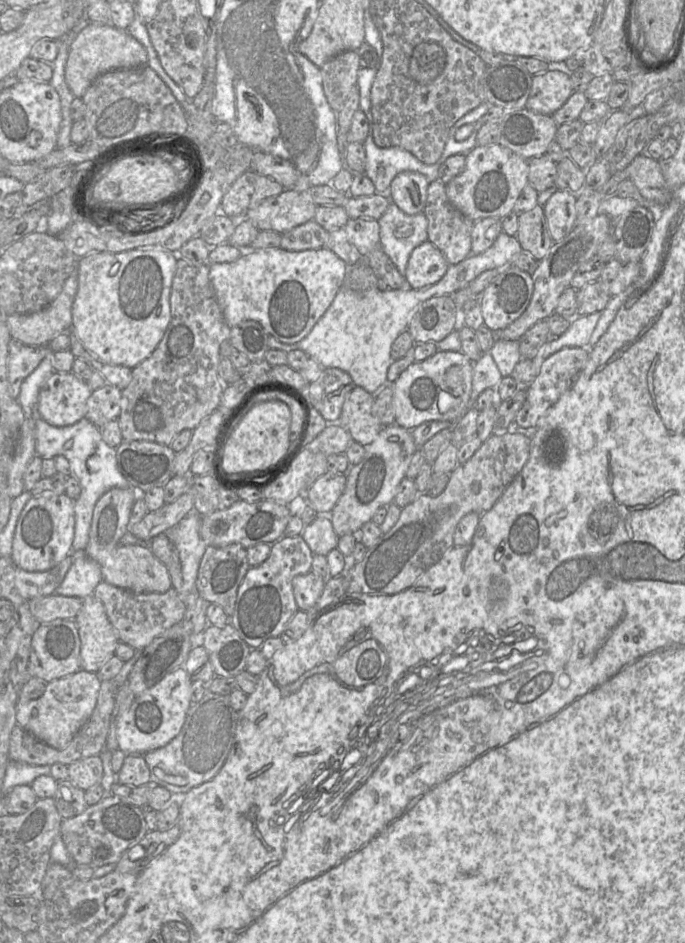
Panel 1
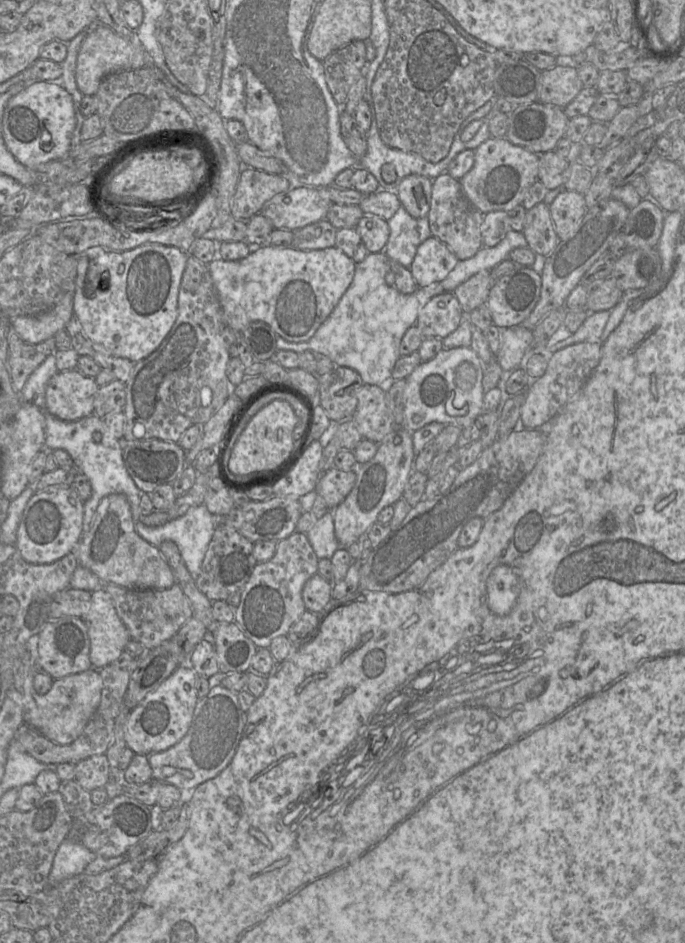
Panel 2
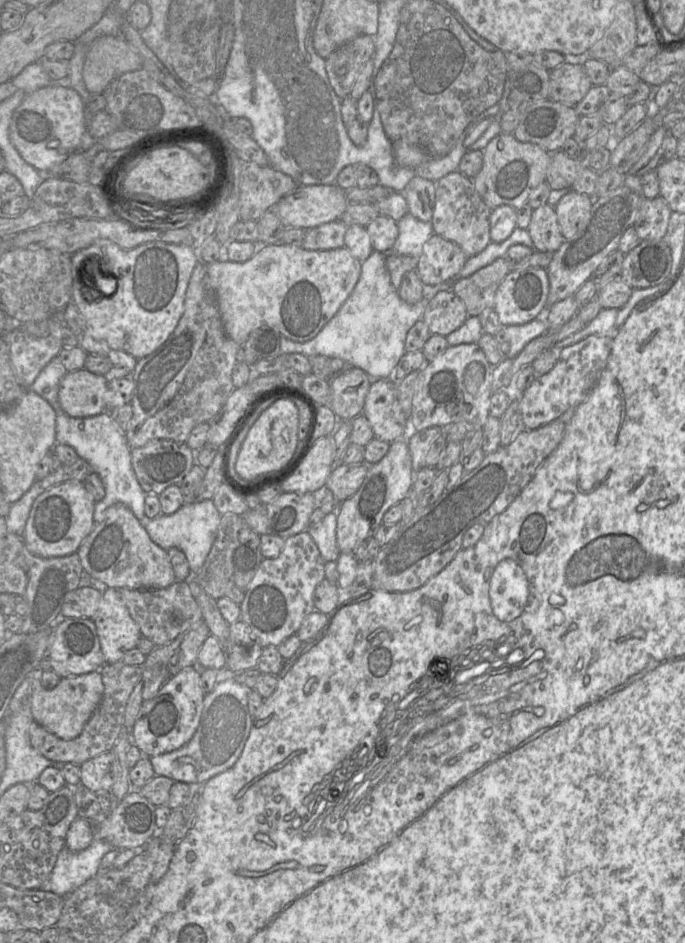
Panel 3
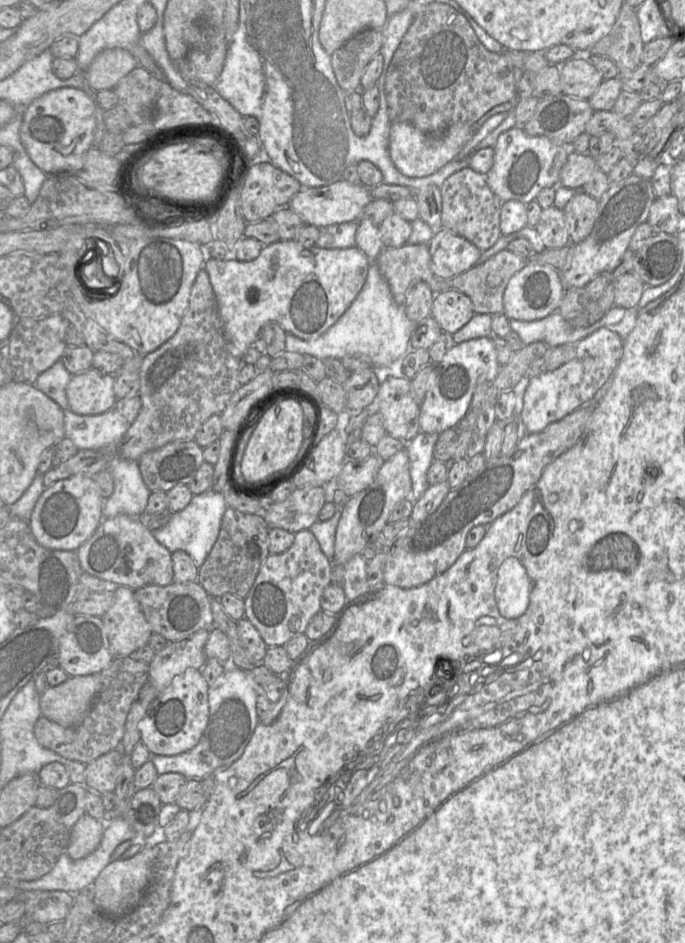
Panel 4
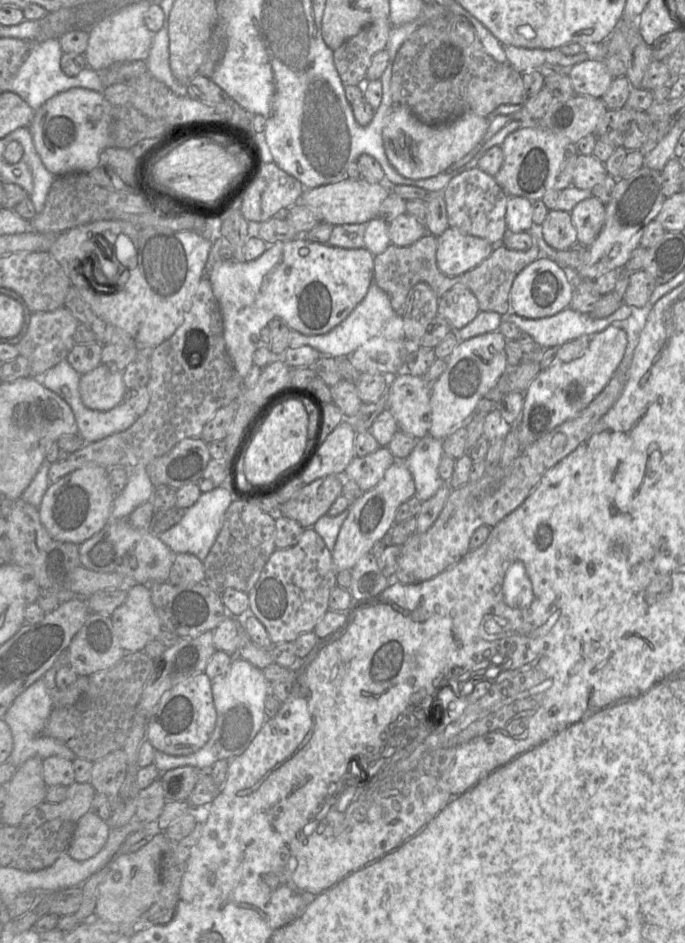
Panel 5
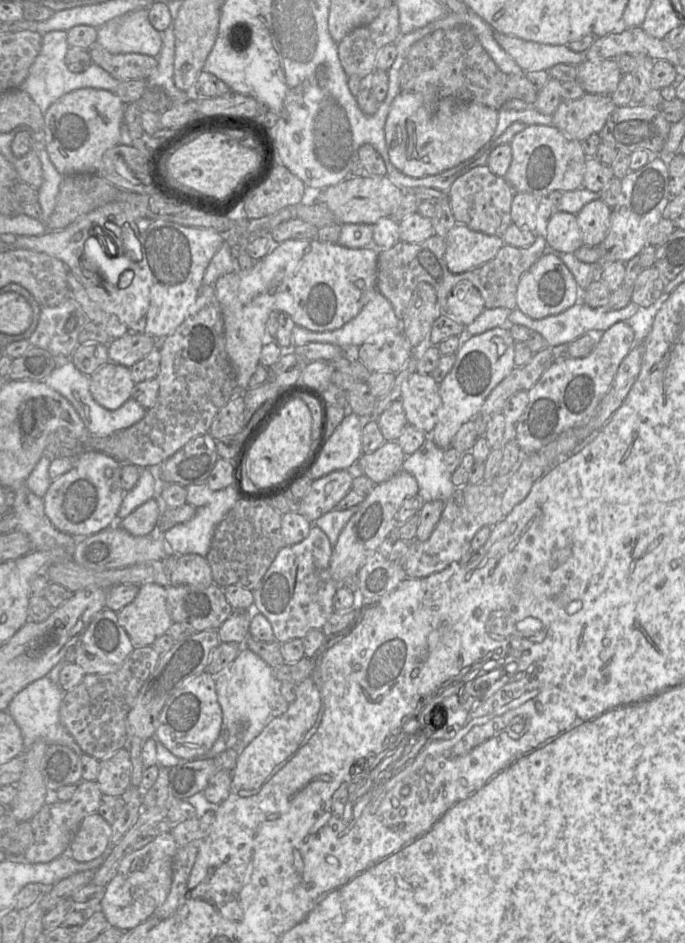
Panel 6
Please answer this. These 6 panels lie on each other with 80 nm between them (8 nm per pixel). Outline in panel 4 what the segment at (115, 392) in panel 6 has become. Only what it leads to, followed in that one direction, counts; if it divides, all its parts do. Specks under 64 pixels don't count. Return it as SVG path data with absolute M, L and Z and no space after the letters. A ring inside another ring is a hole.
M90 368L74 374L66 387L69 408L78 415L99 415L114 408L116 375Z

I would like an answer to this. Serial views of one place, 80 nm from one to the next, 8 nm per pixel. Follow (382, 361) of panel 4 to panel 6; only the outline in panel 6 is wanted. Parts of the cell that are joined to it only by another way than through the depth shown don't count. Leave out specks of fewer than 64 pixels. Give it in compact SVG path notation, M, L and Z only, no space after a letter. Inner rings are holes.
M376 291L357 316L339 329L317 332L296 325L292 331L293 347L311 342L331 343L341 348L359 347L371 335L391 328L402 329L402 320L396 316L390 301Z

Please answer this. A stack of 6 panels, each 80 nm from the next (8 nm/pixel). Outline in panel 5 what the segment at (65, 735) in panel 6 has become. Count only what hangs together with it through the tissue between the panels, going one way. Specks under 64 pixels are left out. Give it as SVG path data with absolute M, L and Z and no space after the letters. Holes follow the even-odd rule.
M42 678L32 683L13 700L2 718L9 726L13 738L13 750L7 760L8 763L18 768L32 757L45 759L50 756L59 756L70 761L77 758L68 747L43 735L46 722L54 708L51 692Z

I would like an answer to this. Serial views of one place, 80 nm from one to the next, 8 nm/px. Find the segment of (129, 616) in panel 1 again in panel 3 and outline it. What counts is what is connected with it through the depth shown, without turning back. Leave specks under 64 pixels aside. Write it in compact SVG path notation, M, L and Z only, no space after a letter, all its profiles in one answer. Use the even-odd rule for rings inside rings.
M176 581L163 589L121 588L119 592L130 616L139 626L142 637L149 639L157 647L165 646L203 621L201 609L184 581Z

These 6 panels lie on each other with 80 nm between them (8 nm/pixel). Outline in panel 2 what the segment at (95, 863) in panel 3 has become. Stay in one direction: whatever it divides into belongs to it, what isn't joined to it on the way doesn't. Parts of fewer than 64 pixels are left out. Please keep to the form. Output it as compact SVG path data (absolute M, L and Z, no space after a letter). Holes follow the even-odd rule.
M64 839L57 849L48 877L49 885L83 874L96 855L83 844L73 839Z

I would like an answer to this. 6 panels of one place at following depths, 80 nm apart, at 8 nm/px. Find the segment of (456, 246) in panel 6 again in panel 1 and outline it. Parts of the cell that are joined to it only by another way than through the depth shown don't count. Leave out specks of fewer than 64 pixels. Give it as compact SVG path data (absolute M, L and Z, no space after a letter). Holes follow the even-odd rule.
M426 240L410 254L404 277L411 288L426 288L436 284L449 265L441 251Z

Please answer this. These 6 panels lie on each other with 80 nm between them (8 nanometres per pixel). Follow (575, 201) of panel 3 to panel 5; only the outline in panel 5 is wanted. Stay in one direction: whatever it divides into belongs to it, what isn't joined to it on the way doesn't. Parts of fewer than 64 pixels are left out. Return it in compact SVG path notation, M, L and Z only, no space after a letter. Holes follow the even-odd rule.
M596 197L580 201L570 212L577 232L577 242L589 247L599 235L605 221L605 205Z

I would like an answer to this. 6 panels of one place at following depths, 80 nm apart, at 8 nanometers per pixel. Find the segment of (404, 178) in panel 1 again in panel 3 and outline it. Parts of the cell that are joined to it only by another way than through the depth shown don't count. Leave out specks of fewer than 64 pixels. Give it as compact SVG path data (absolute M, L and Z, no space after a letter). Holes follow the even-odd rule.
M420 176L413 177L402 190L409 212L421 221L431 222L435 205L435 183Z

